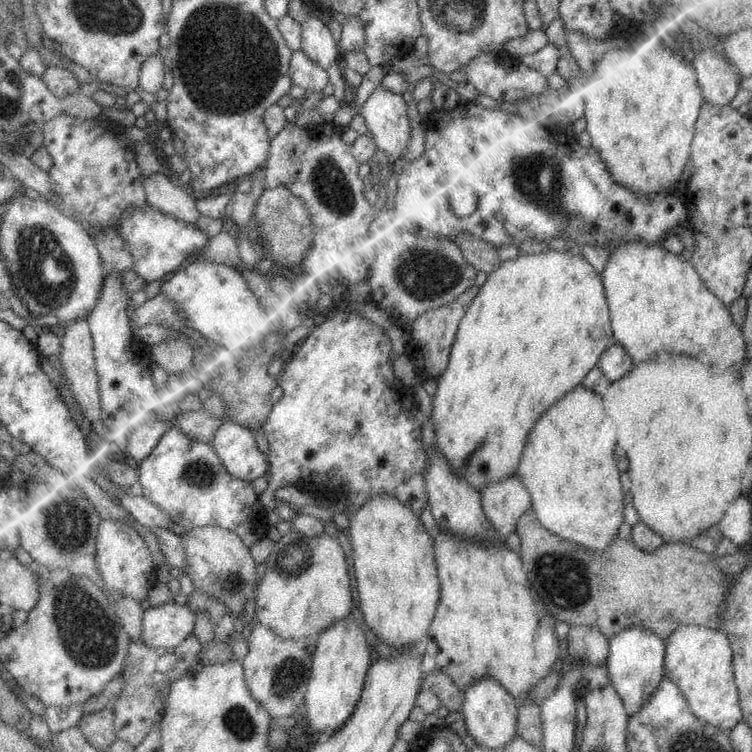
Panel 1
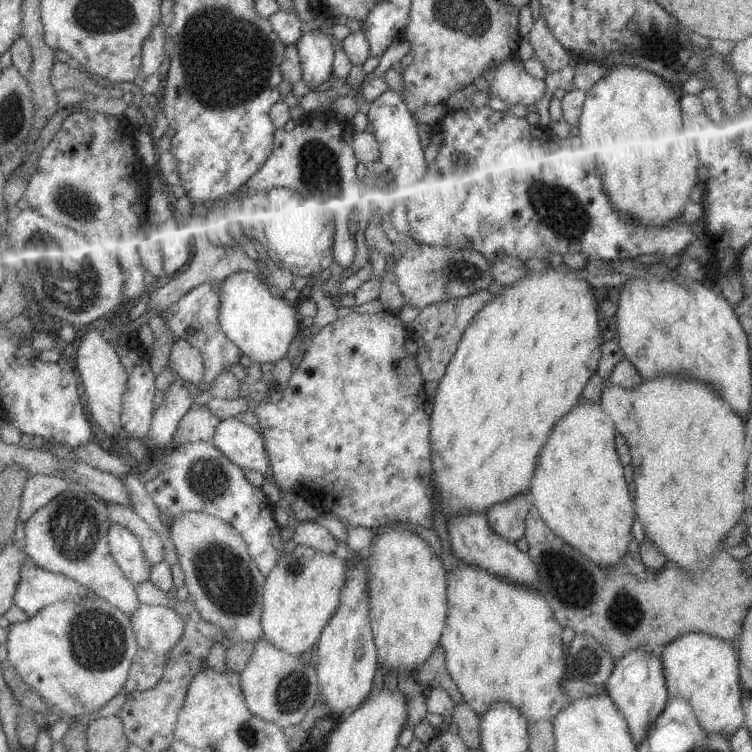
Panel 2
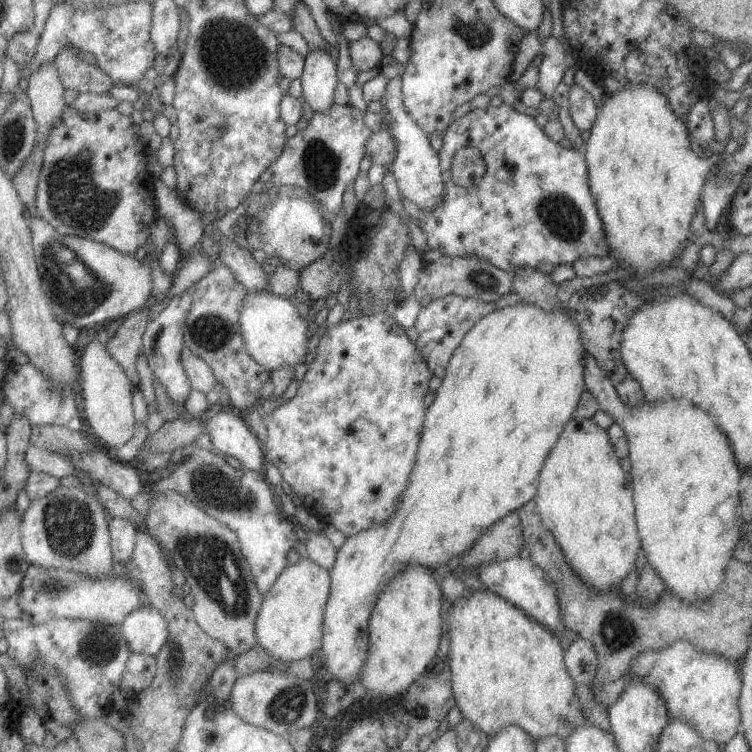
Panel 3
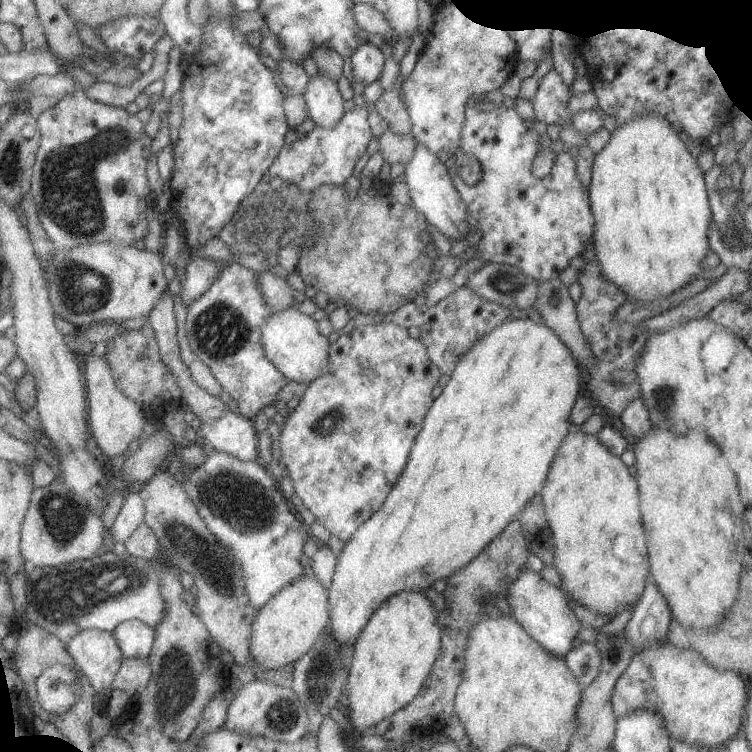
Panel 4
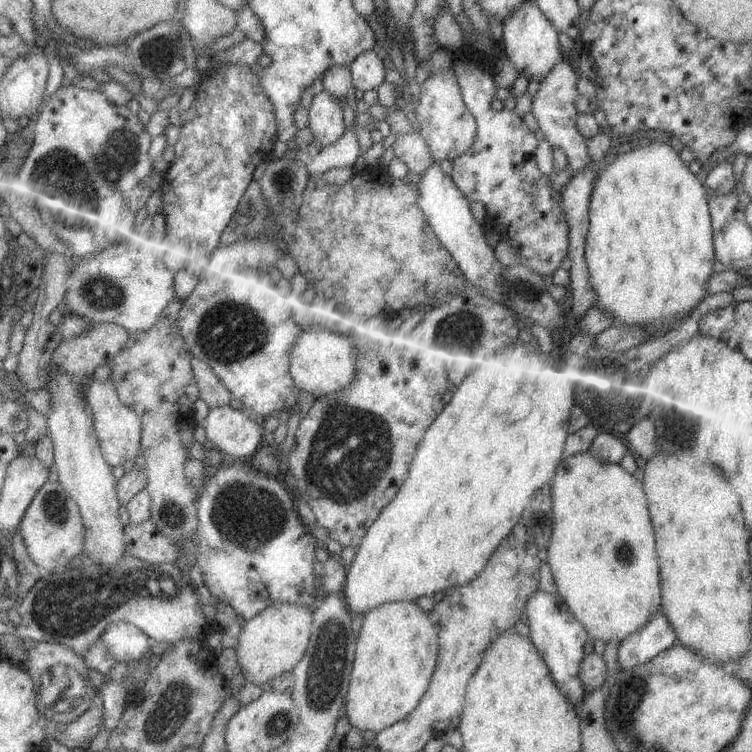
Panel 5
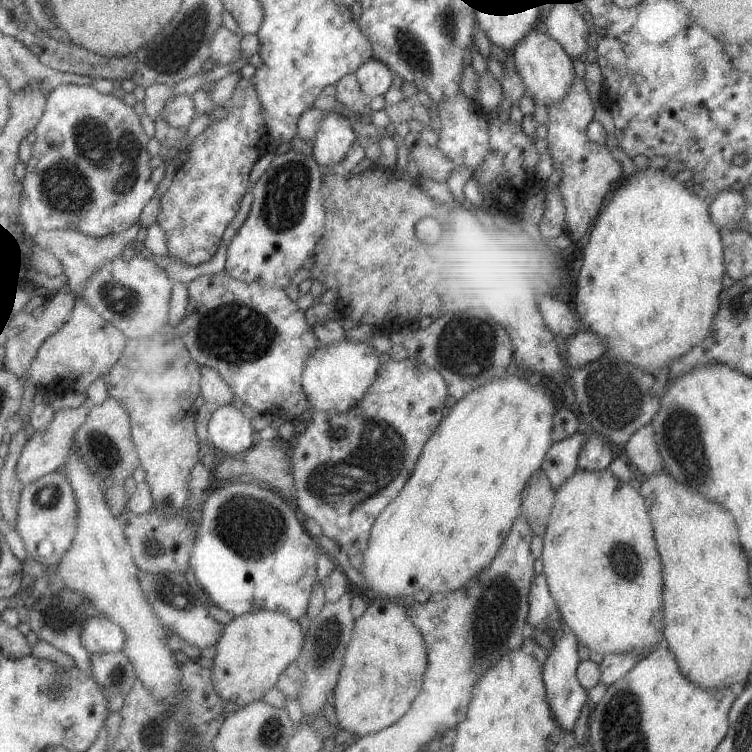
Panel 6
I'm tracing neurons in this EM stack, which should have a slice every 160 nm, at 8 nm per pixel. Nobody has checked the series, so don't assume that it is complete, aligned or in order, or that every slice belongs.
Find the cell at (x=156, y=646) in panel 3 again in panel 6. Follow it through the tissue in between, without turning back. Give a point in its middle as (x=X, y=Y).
(x=99, y=635)

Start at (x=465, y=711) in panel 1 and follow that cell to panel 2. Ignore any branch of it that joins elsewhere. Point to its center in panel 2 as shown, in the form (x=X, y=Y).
(x=504, y=734)

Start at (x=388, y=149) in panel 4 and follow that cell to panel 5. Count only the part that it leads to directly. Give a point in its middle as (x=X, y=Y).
(x=411, y=148)

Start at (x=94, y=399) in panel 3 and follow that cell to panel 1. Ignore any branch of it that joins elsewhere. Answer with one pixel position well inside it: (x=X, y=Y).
(x=77, y=360)

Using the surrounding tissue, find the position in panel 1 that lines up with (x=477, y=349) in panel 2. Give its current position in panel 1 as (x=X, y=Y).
(x=475, y=348)

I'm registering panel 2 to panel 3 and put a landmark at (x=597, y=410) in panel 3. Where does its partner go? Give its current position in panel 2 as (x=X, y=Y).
(x=602, y=409)

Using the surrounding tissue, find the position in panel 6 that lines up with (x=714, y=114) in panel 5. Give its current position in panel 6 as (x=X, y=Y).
(x=718, y=115)

